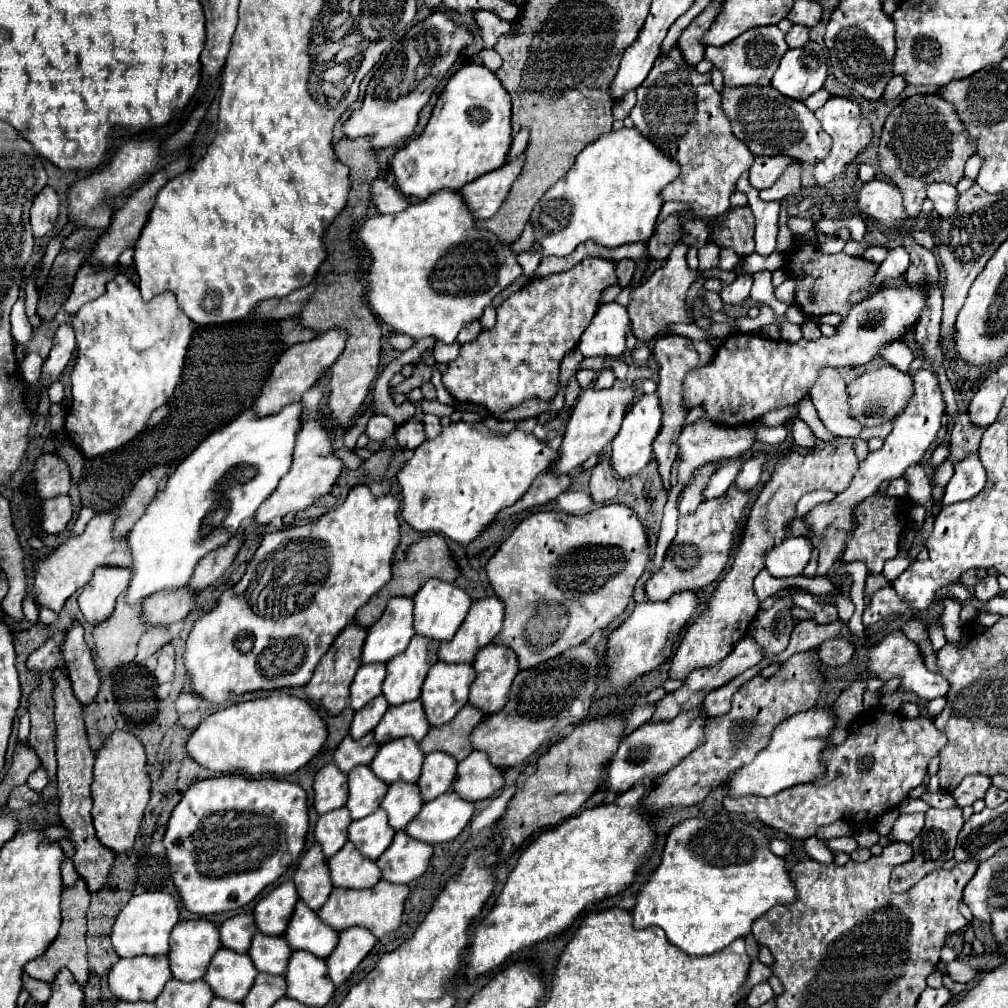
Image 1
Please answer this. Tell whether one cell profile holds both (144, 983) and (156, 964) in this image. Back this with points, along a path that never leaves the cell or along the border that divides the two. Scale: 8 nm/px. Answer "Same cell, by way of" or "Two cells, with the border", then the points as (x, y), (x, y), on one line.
Same cell, by way of (148, 984)

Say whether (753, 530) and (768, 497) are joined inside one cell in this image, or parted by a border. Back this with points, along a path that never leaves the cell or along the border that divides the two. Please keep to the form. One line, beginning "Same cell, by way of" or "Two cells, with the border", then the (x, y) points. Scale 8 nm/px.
Same cell, by way of (756, 513)

